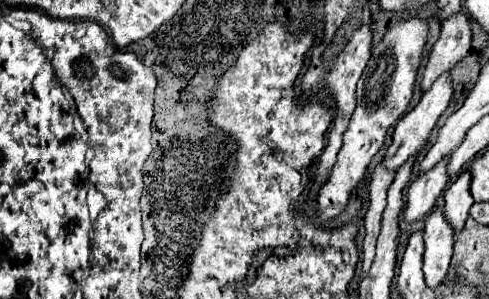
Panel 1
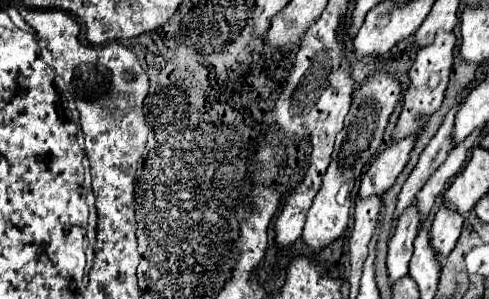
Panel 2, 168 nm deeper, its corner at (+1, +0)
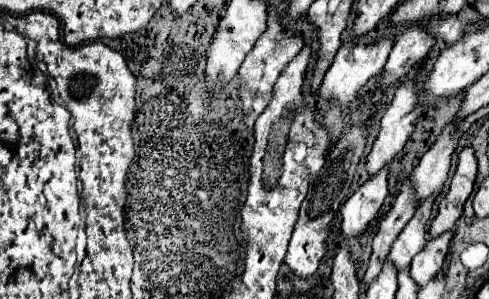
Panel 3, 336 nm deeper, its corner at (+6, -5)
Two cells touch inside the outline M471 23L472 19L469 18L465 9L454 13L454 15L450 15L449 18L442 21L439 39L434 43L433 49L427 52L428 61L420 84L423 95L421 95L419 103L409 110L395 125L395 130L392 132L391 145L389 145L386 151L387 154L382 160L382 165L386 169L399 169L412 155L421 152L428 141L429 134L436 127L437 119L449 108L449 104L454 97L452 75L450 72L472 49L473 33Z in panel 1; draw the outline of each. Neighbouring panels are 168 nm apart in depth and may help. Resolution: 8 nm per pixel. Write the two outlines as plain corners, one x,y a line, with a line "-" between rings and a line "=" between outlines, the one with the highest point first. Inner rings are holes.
465,9
454,13
454,15
450,15
449,18
442,21
439,39
434,43
433,49
427,52
428,61
420,84
423,92
429,89
442,73
451,72
451,69
453,69
463,57
469,54
469,51
472,49
473,37
471,23
472,19
469,18
=
450,72
442,73
440,77
433,82
431,87
423,92
419,103
417,103
413,109
409,110
395,125
395,130
392,132
391,145
389,145
386,151
387,154
382,160
382,165
384,165
386,169
399,169
407,159
410,159
412,155
416,155
424,149
429,134
432,133
436,127
437,119
449,108
453,97
452,75

